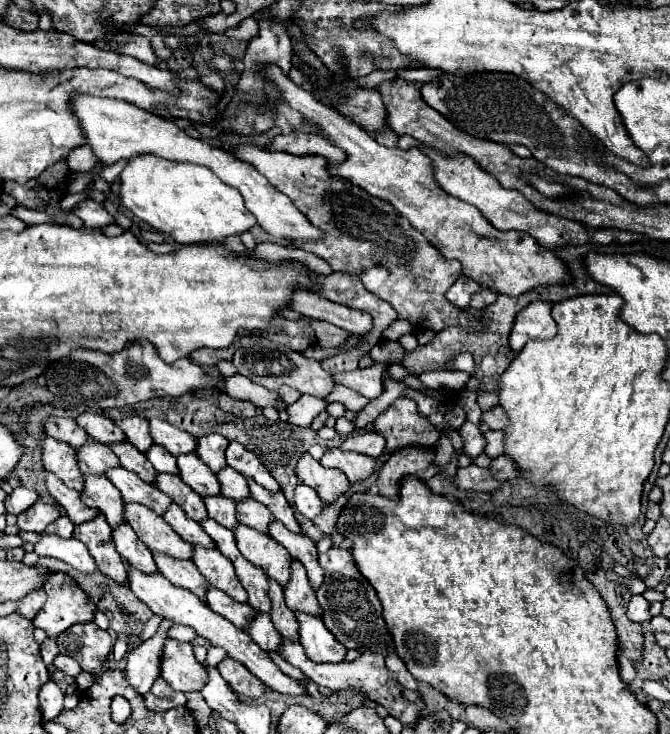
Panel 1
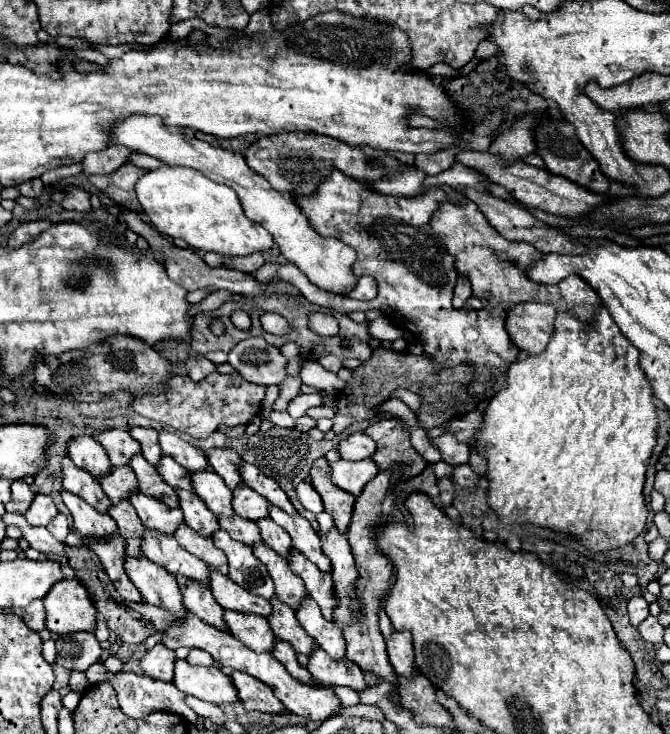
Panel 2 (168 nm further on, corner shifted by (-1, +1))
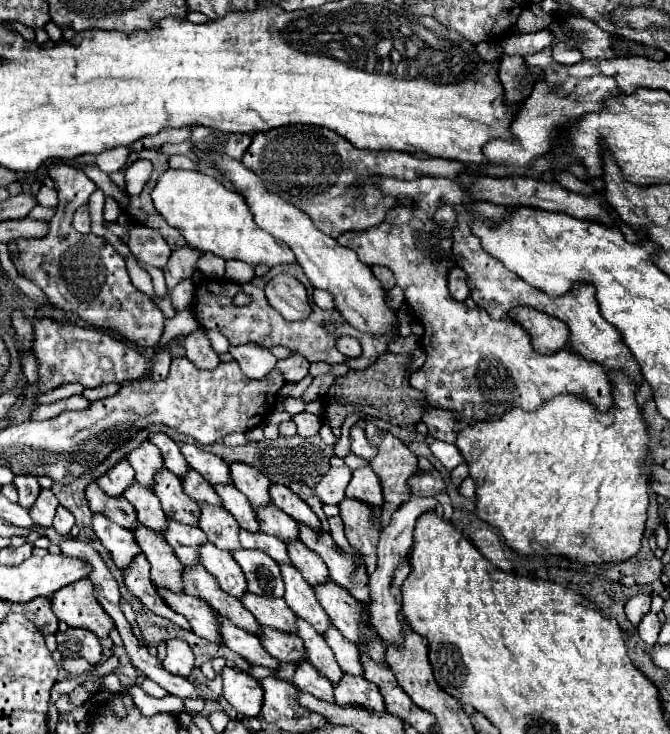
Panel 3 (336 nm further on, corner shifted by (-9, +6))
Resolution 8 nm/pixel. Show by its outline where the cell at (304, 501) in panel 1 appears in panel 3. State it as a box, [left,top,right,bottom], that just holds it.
[316,466,352,504]

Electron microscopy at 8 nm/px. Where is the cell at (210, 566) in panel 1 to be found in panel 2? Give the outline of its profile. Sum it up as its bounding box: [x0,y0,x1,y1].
[210,571,272,617]

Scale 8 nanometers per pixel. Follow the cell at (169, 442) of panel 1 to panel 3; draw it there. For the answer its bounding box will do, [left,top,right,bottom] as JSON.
[178,442,232,484]

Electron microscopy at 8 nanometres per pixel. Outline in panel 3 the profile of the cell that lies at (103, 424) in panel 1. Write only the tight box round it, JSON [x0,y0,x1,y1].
[128,440,162,486]

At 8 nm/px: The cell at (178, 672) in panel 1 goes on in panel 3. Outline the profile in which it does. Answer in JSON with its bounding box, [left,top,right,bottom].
[222,668,262,718]

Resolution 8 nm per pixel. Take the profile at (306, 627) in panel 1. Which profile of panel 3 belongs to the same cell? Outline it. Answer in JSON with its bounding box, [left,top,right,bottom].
[334,674,384,712]

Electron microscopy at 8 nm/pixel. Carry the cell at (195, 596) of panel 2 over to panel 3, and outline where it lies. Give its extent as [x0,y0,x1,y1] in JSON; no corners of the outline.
[214,610,280,668]

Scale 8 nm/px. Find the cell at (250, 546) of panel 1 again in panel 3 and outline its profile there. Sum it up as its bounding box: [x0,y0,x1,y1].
[280,564,330,634]

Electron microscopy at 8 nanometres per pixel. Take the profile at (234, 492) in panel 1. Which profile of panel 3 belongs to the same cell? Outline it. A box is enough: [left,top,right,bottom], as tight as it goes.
[256,504,298,540]

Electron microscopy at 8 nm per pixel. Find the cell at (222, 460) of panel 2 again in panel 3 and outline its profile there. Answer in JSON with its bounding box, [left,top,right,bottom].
[230,462,270,508]

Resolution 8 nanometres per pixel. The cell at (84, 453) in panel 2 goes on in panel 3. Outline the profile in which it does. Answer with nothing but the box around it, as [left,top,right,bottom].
[96,458,134,496]

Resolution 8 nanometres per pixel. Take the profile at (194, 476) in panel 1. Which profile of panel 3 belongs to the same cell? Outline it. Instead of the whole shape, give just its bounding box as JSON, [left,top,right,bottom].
[214,484,258,532]

